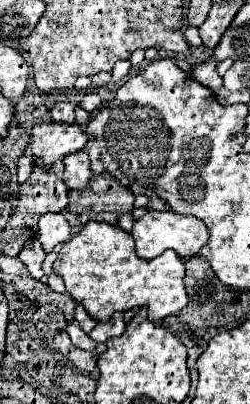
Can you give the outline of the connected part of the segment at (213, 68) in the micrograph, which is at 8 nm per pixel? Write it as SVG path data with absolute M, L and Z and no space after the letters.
M207 59L199 65L195 65L191 71L191 77L195 77L199 83L203 83L205 87L209 87L215 92L223 86L222 78L217 73L217 63L213 59Z

